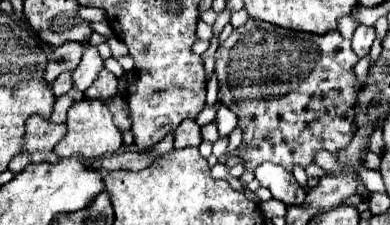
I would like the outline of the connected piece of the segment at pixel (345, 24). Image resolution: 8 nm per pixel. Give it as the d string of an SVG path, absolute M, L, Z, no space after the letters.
M348 16L348 18L340 18L340 26L338 26L338 30L340 30L340 34L342 34L344 38L352 38L356 26L358 26L358 22L356 22L352 16Z

